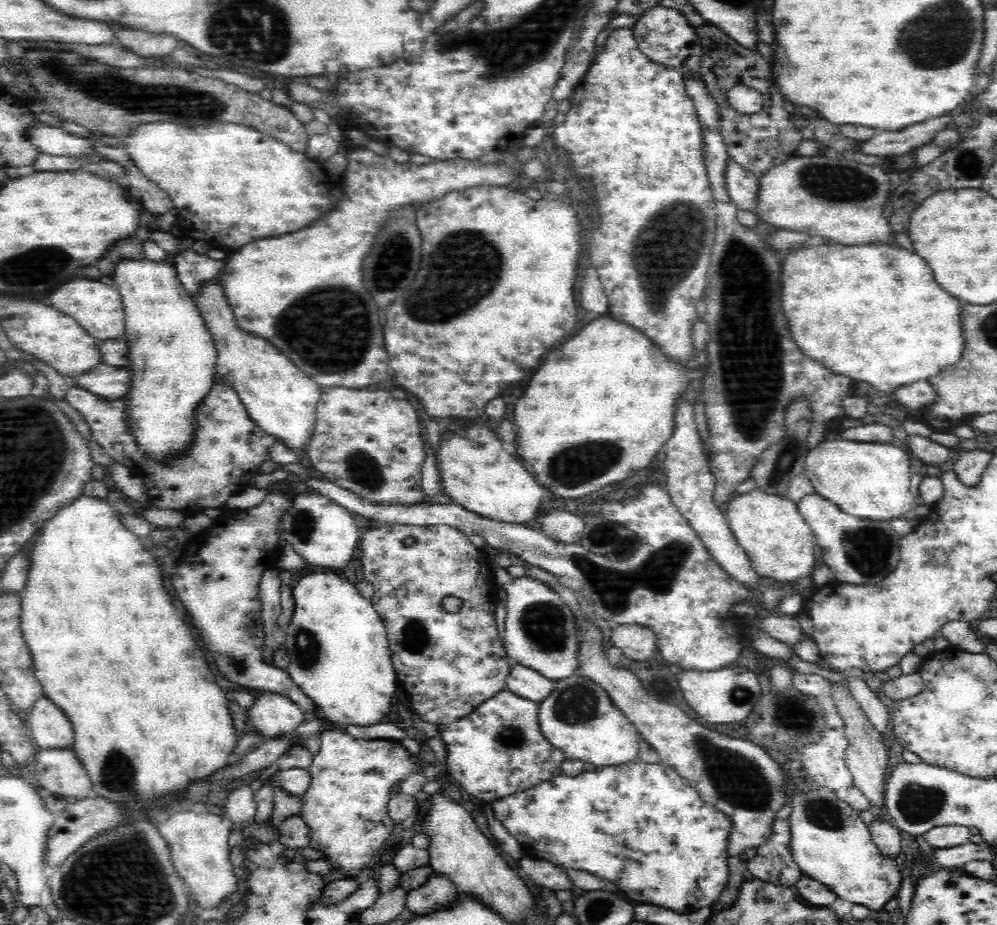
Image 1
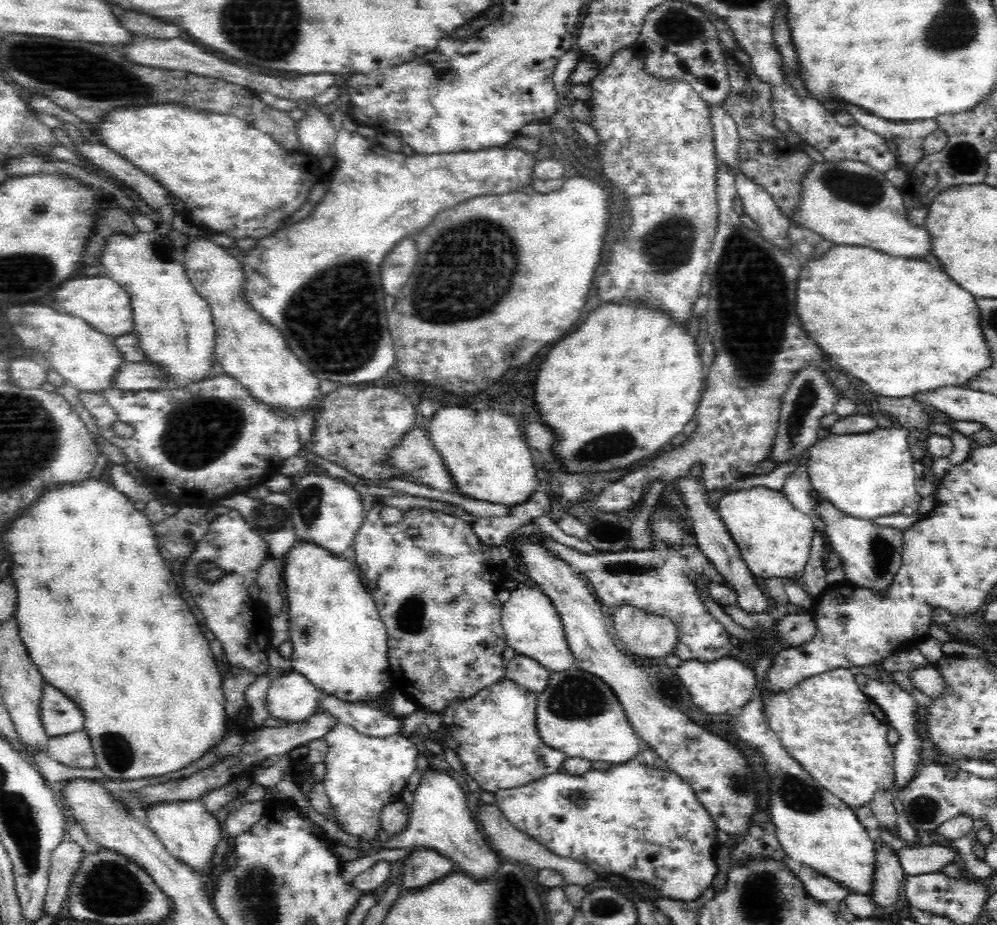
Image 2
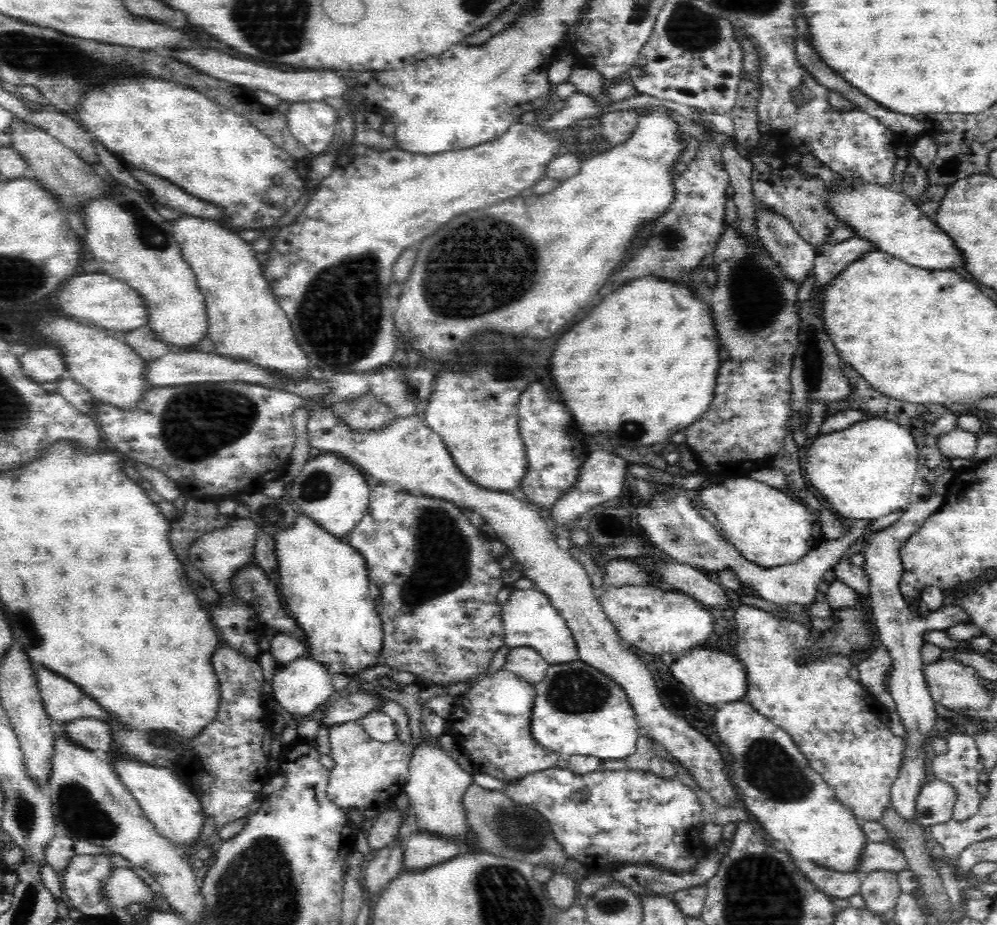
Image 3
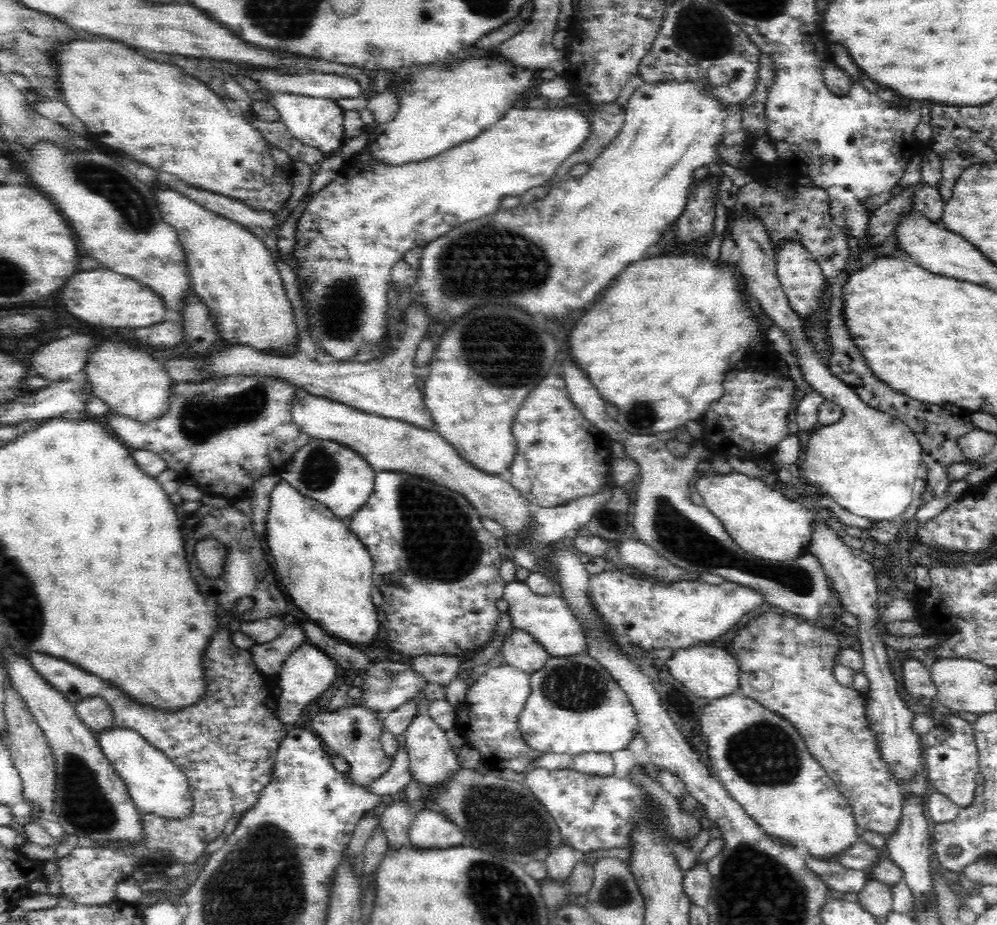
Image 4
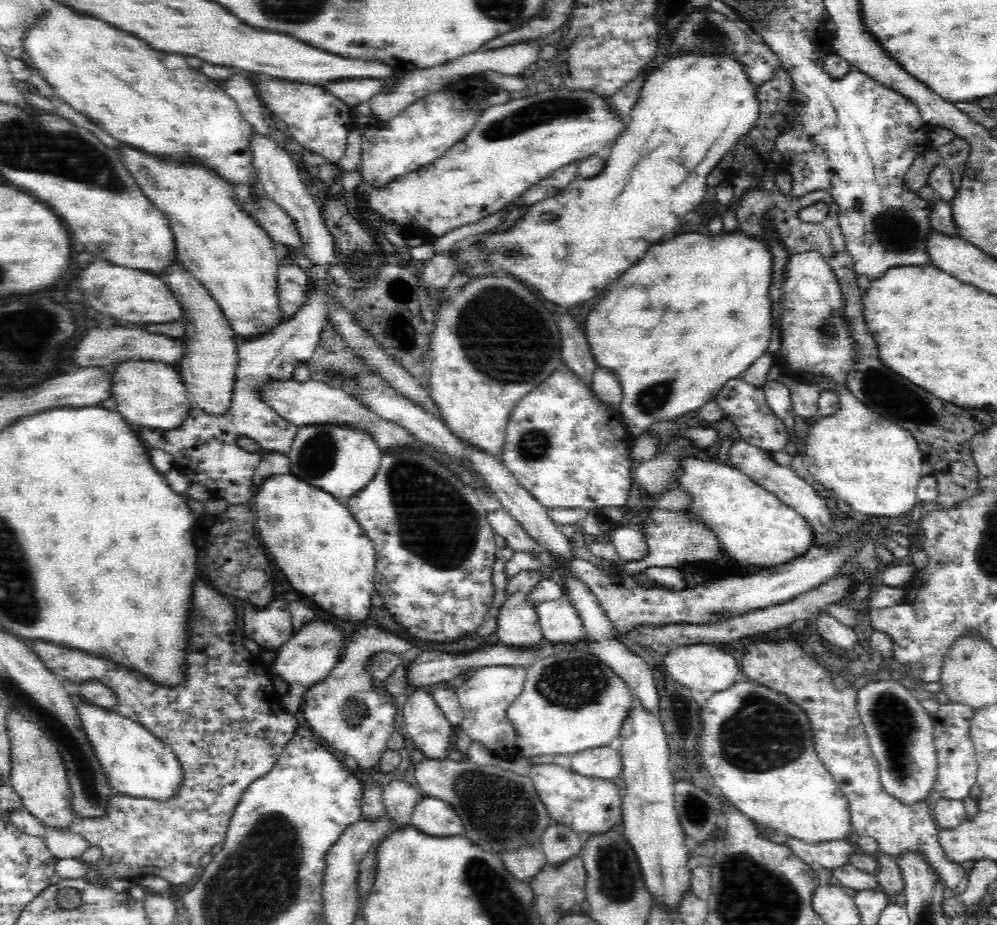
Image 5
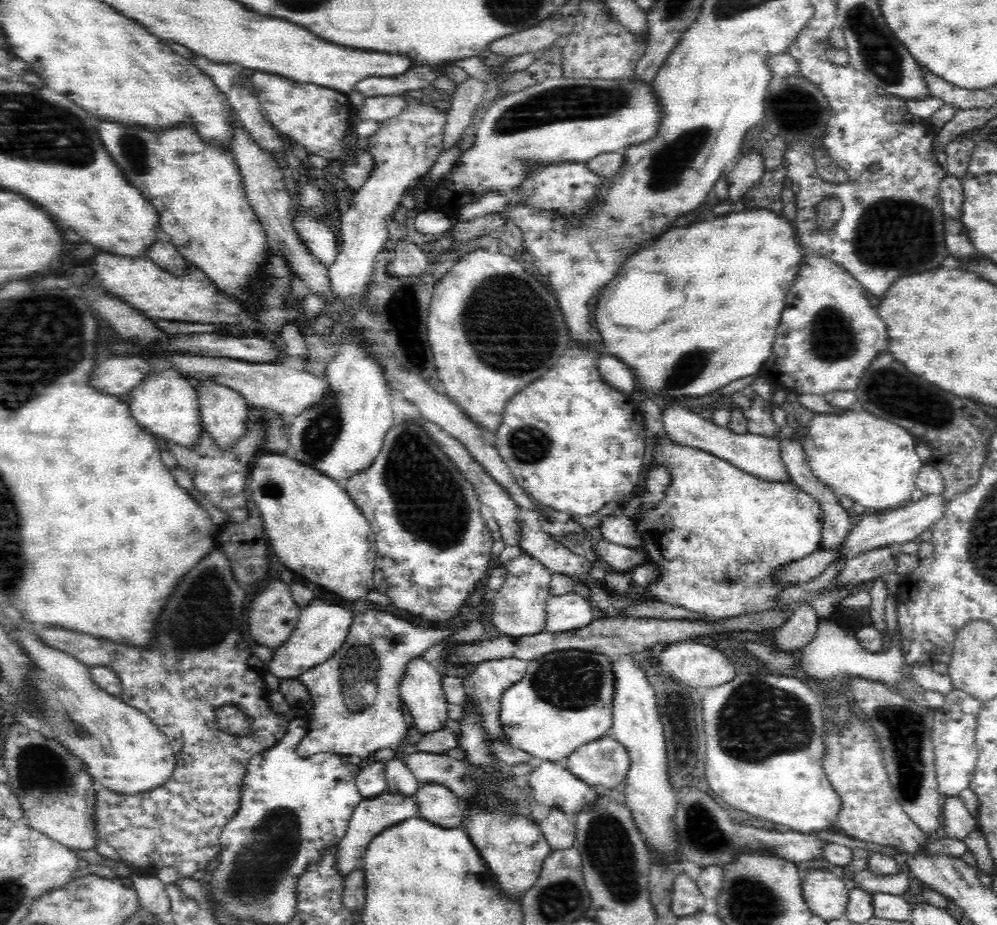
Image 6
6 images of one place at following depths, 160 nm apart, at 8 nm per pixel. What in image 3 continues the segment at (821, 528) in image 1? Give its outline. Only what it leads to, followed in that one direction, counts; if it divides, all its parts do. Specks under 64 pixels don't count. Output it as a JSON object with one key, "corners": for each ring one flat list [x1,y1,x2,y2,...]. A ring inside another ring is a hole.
{"corners":[[942,495,932,496,928,499,908,505,903,515,893,524,879,531,868,532,866,544,862,552,866,556,866,572,868,572,871,612,874,613,875,625,878,627,879,639,889,650,893,663,887,678,887,690,896,702,896,712,900,715,907,734,904,736,907,750,903,759,902,768,898,770,898,778,894,780,891,788,891,805,904,819,913,822,915,818,914,804,922,784,926,783,924,767,926,759,931,757,929,749,930,732,937,721,935,701,932,699,921,659,921,650,924,646,923,634,927,630,943,630,956,626,956,624,969,623,969,616,961,608,954,605,944,605,935,611,927,611,921,615,914,615,906,605,906,599,900,592,902,578,902,561,900,558,901,546,911,534,922,526,922,523,931,514,942,506]]}

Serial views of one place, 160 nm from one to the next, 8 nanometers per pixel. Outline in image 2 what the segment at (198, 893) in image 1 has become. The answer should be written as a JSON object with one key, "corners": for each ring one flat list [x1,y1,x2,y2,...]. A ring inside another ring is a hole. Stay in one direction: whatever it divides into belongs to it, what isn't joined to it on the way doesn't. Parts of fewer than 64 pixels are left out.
{"corners":[[167,800,152,803,144,810,144,819,148,827,166,850,173,857,178,858,185,865,194,868,196,872,210,872,212,870,212,856,215,854,216,844,225,837,220,822,208,812,204,803,194,800]]}

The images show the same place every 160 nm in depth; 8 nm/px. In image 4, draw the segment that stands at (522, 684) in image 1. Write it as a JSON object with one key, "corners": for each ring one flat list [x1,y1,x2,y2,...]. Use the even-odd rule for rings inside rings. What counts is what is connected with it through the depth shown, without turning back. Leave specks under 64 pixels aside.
{"corners":[[508,631,507,639,503,640,501,652,507,665,528,674,544,667,550,657,546,649,526,631]]}

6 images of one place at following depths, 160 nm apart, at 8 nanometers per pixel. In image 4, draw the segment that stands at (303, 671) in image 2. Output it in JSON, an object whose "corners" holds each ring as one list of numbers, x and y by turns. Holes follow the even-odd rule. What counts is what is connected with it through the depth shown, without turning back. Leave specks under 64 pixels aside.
{"corners":[[279,481,276,487,273,488,270,494,270,504,266,515,265,536,267,537,265,542,276,562,274,570,278,572,278,582,282,582,282,590,286,590,286,594,290,596,288,600,294,603,302,611,302,618,310,618,310,622,316,626,326,629,326,632,330,633,330,636,340,638,346,641,346,644,352,644,356,646,374,646,374,642,378,642,378,634,382,634,382,622,378,622,379,614,378,610,372,610,372,568,374,568,374,562,370,556,370,551,358,540,358,537,354,536,354,533,350,532,348,526,342,521,342,517,334,516,334,513,330,512,330,509,326,508,326,505,315,501,312,498,308,498,298,492,288,482]]}

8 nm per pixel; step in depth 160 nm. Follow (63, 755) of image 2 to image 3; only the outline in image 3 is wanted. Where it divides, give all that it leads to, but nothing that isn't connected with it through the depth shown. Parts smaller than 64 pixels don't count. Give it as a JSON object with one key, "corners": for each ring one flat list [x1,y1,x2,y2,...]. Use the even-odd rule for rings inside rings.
{"corners":[[78,718,63,725,60,733,66,733,66,740,82,746,90,753,108,752,111,750,110,723,96,718]]}

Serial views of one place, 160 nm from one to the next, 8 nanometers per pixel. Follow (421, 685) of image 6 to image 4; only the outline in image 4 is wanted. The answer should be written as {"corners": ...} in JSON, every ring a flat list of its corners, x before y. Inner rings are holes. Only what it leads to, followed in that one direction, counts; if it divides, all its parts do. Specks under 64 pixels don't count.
{"corners":[[426,712,419,713,412,720,410,726,402,734,401,740,410,758,409,770,412,770,414,780,418,780,420,784,428,788,434,788,436,784,449,784,453,780,453,774,462,768,458,762,457,750,448,741,446,731,440,728]]}

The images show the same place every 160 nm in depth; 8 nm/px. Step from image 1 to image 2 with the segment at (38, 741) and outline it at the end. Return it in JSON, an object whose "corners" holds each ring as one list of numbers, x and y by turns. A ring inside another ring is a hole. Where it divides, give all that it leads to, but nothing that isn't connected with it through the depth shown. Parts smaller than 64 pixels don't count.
{"corners":[[44,686,39,710,42,728,46,729,48,737,76,733,84,727,82,710,54,686]]}

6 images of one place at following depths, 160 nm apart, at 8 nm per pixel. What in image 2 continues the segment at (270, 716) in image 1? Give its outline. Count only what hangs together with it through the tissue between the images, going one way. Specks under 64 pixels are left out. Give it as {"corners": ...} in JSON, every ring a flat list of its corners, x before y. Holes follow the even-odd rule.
{"corners":[[291,668,271,683,266,698,267,713,292,724,307,720,308,716,319,712,321,701,327,697,327,694]]}

